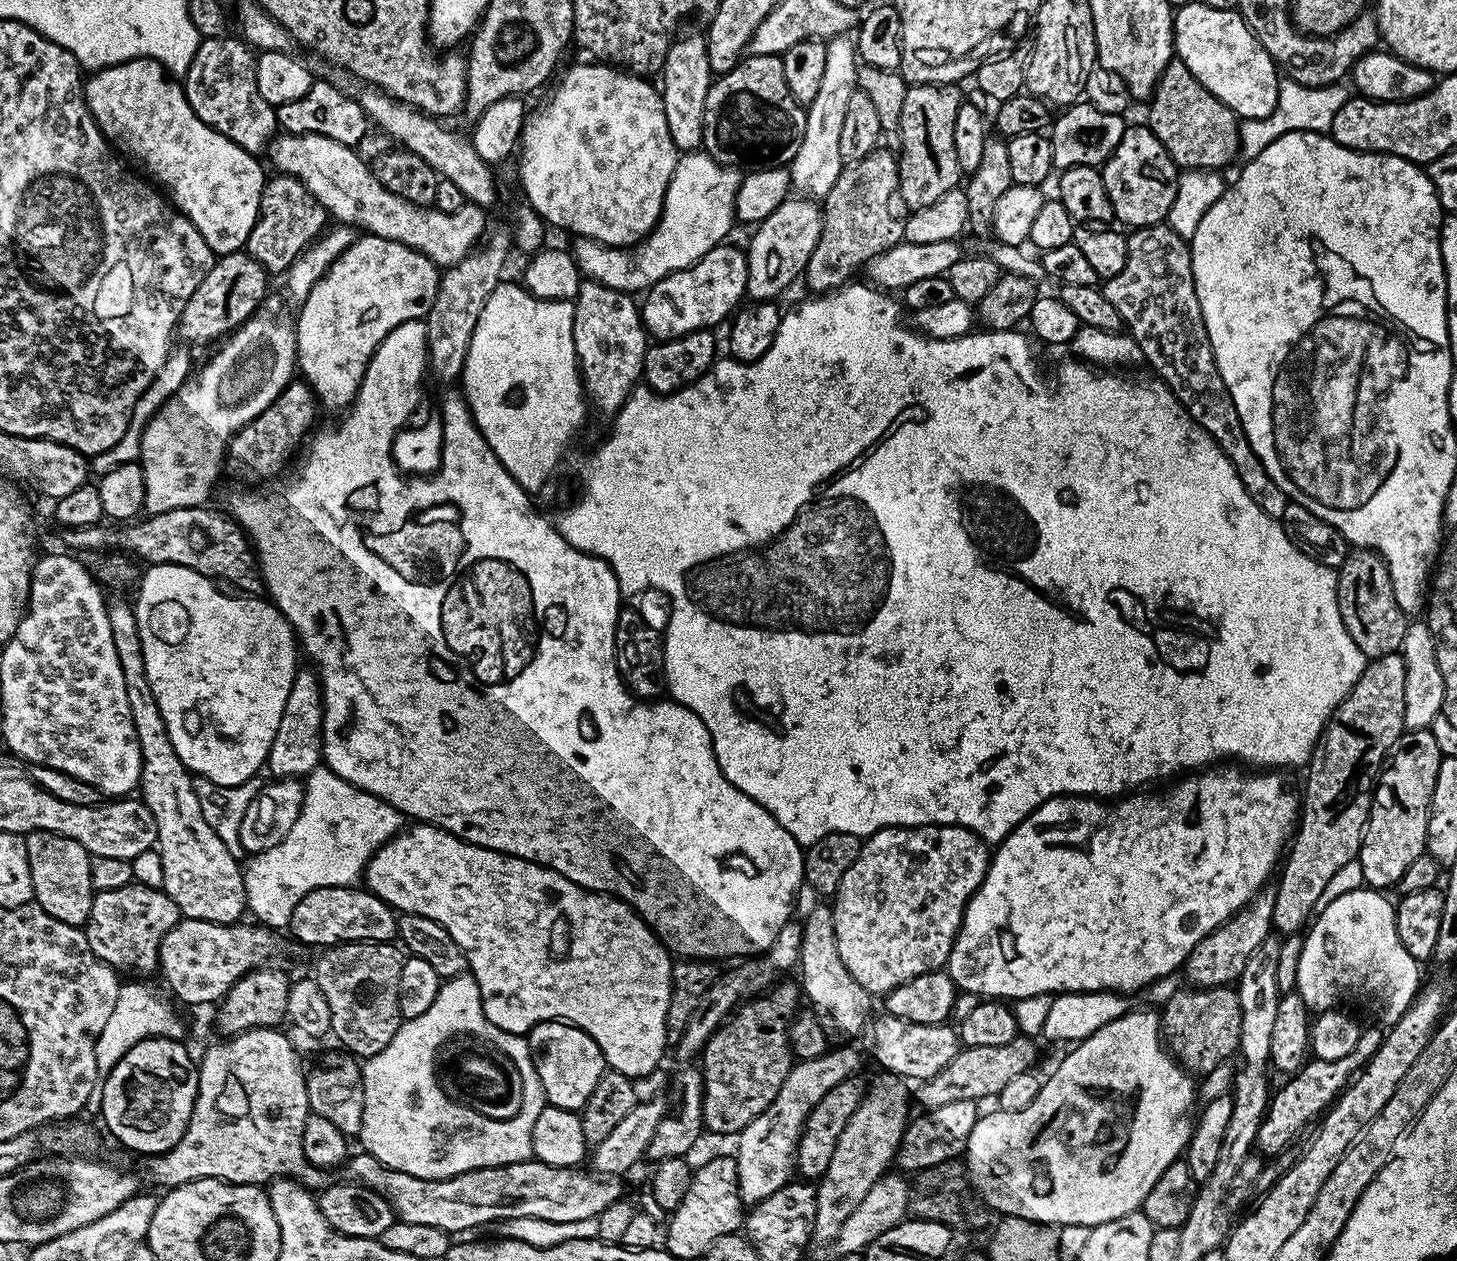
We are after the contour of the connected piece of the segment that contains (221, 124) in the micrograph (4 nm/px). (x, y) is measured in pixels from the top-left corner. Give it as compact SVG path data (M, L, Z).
M205 37L182 77L191 109L202 122L253 154L269 143L278 130L275 105L266 102L258 88L255 51L239 37Z

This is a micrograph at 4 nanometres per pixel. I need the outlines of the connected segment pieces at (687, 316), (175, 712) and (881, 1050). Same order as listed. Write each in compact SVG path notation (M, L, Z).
M725 242L711 248L698 262L678 270L659 280L647 289L642 300L644 326L649 337L656 340L678 338L682 334L697 332L703 328L712 330L729 319L741 307L748 287L748 258L743 247L735 248L732 242Z
M154 564L147 569L148 573L141 575L138 580L140 584L140 593L134 599L134 607L136 610L136 621L138 622L138 634L142 638L142 658L146 658L146 678L150 682L150 690L154 690L154 698L158 702L158 710L162 710L162 718L166 722L166 730L170 734L170 742L174 742L174 750L178 750L178 758L182 758L182 762L188 767L189 772L201 776L202 778L210 778L210 782L214 782L218 786L238 786L242 782L253 779L257 775L256 771L265 767L268 751L270 750L270 742L274 738L274 730L278 730L278 722L282 719L282 709L286 707L286 698L290 694L290 686L294 682L298 671L298 663L296 664L296 652L298 656L298 640L294 635L292 628L288 625L288 619L284 617L275 604L260 600L251 600L248 596L219 596L218 593L204 592L204 584L206 578L202 573L196 573L192 569L187 569L186 566L170 565L170 564Z
M887 1014L877 1015L870 1028L876 1060L884 1067L881 1069L885 1073L899 1076L908 1082L923 1082L934 1078L942 1070L946 1070L946 1066L958 1055L962 1047L957 1029L953 1025L951 1028L950 1025L948 1022L915 1024Z

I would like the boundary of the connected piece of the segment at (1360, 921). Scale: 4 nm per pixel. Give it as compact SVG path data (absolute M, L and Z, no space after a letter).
M1367 886L1359 887L1352 888L1341 896L1333 895L1319 909L1314 923L1307 929L1304 936L1300 959L1300 980L1303 983L1320 984L1321 1005L1319 1007L1324 1010L1335 1009L1339 1005L1336 1003L1347 992L1353 992L1356 996L1380 996L1380 1016L1385 1020L1383 1021L1385 1025L1391 1026L1398 1022L1398 1018L1402 1018L1402 1014L1406 1014L1406 1010L1412 1005L1412 999L1422 987L1421 965L1414 958L1410 958L1406 946L1402 946L1402 938L1398 938L1396 909L1393 901L1388 901L1383 891Z

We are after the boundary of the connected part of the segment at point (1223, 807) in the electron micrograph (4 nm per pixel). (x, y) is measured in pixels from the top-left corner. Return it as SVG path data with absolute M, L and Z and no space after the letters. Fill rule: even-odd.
M1208 766L1203 770L1193 771L1185 780L1177 779L1172 789L1165 794L1164 797L1151 796L1151 791L1144 790L1139 794L1128 794L1123 798L1117 799L1115 802L1105 802L1100 798L1093 798L1090 796L1055 796L1053 800L1048 800L1045 804L1039 804L1039 806L1032 811L1030 815L1026 817L1022 823L1008 833L1005 840L999 841L998 847L1000 848L991 853L988 862L988 873L986 878L982 882L982 886L978 886L978 890L970 898L970 902L964 908L964 920L960 924L960 929L956 935L956 941L954 946L950 950L950 958L946 965L946 971L948 976L954 983L956 983L957 989L961 993L973 992L976 998L1003 998L1008 1002L1015 1002L1018 1000L1025 1000L1027 996L1043 996L1045 994L1059 994L1059 993L1089 993L1089 992L1112 992L1121 994L1133 994L1139 990L1144 990L1148 984L1154 983L1158 979L1164 978L1166 975L1170 975L1172 972L1177 971L1187 960L1188 955L1194 950L1194 946L1198 942L1202 942L1202 938L1206 938L1206 934L1213 932L1218 926L1222 926L1232 918L1235 912L1242 910L1245 906L1256 897L1257 892L1261 891L1269 883L1268 880L1273 879L1274 873L1277 871L1278 865L1281 863L1282 857L1286 852L1286 845L1289 843L1290 837L1293 835L1294 829L1298 823L1298 813L1302 807L1301 797L1292 789L1292 784L1287 780L1287 775L1281 774L1276 770L1264 770L1259 774L1260 776L1247 776L1243 772L1245 769L1240 768L1228 768L1232 766Z

